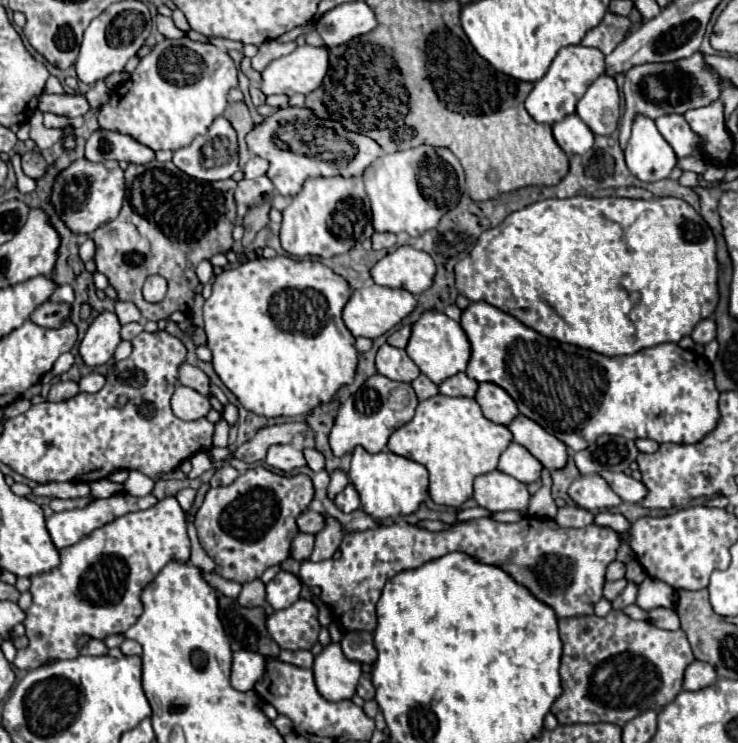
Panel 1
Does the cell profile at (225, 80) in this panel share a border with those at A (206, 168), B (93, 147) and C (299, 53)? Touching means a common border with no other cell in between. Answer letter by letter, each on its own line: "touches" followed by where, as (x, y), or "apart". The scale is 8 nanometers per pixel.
A: touches (198, 135)
B: touches (130, 137)
C: apart

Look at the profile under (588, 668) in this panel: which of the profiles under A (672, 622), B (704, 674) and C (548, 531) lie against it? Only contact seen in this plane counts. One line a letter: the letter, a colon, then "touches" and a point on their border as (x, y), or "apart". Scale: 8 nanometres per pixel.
A: touches (661, 627)
B: touches (684, 672)
C: touches (575, 616)

